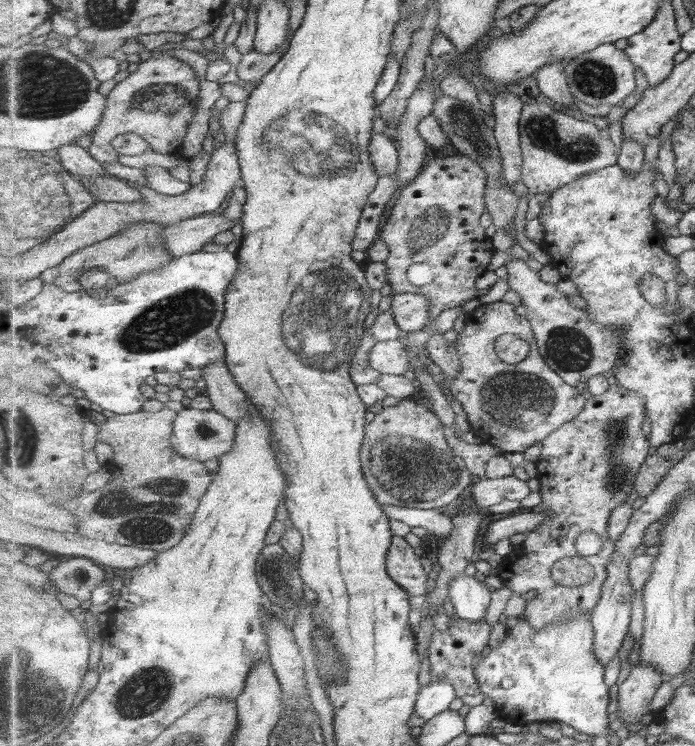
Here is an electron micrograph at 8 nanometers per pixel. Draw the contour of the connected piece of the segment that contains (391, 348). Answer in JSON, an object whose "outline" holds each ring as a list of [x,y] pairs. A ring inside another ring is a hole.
{"outline":[[[399,339],[377,341],[370,352],[369,360],[371,366],[381,374],[409,375],[411,357],[405,349],[405,343]]]}

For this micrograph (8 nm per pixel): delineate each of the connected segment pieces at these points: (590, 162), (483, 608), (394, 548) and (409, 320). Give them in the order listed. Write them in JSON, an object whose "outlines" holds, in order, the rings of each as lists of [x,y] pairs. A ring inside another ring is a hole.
{"outlines":[[[[533,102],[525,106],[520,120],[520,133],[524,154],[522,181],[529,187],[530,194],[550,193],[579,180],[579,177],[590,172],[618,164],[617,146],[609,137],[607,129],[597,128],[593,120],[585,121],[585,119],[569,116],[561,112],[560,108],[554,108],[545,102]]],[[[461,573],[451,579],[451,596],[456,617],[473,622],[483,621],[491,604],[493,588],[505,586],[499,575],[488,575],[484,581]]],[[[394,536],[392,539],[387,570],[389,575],[413,596],[430,592],[430,588],[427,588],[429,577],[421,566],[419,551],[401,536]]],[[[392,294],[390,311],[403,333],[425,329],[433,319],[431,299],[422,294]]]]}

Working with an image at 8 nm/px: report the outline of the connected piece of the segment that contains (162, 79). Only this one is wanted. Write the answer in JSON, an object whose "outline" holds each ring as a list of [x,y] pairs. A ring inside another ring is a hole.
{"outline":[[[153,53],[150,59],[140,63],[137,70],[130,73],[123,82],[116,82],[107,94],[107,111],[103,114],[101,125],[91,134],[92,143],[88,147],[89,152],[102,163],[118,161],[117,156],[120,154],[112,144],[113,139],[120,134],[137,133],[143,135],[157,153],[175,155],[182,148],[197,105],[199,105],[199,80],[195,76],[195,70],[172,54]]]}

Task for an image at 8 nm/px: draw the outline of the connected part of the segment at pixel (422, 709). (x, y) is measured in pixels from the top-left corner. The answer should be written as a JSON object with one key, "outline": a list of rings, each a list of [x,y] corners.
{"outline":[[[448,680],[430,682],[422,688],[417,699],[417,715],[427,722],[441,712],[453,708],[451,704],[455,698],[457,698],[456,687]]]}

